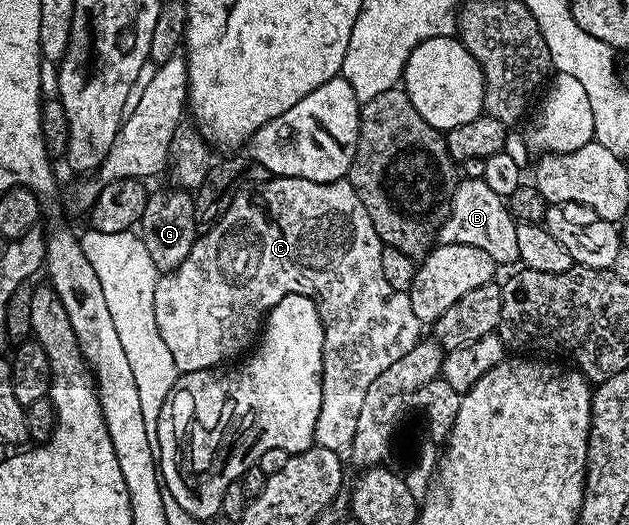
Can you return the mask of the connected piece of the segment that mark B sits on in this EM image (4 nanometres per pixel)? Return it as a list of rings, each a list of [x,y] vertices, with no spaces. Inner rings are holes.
[[[465,178],[454,186],[448,212],[436,234],[437,244],[463,245],[464,247],[480,247],[499,266],[518,261],[516,247],[516,227],[519,222],[510,214],[507,202],[488,183],[480,178]]]

